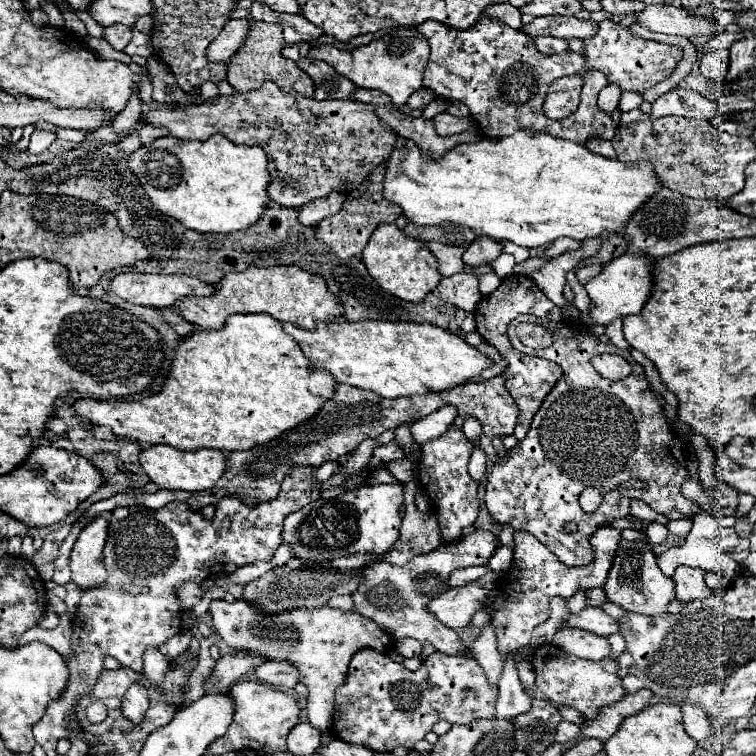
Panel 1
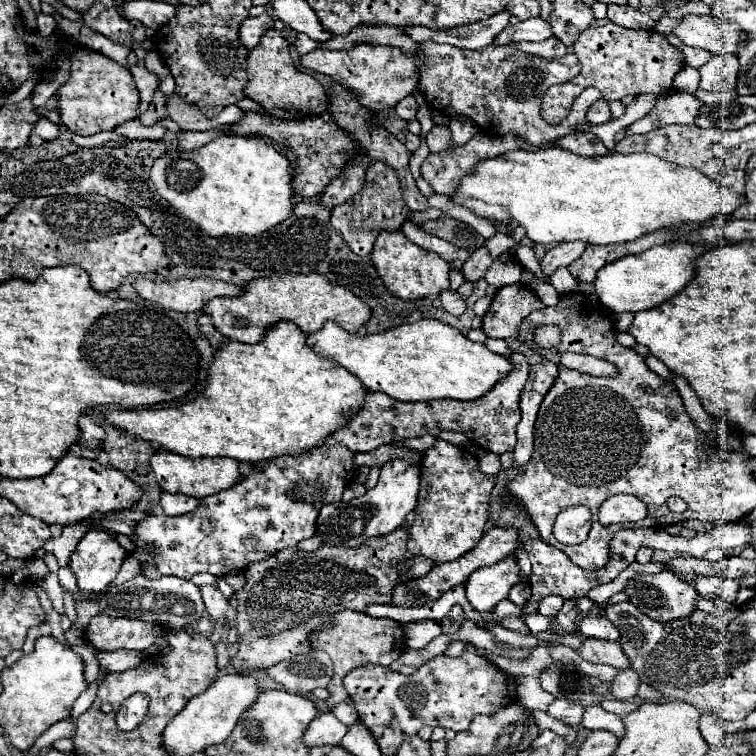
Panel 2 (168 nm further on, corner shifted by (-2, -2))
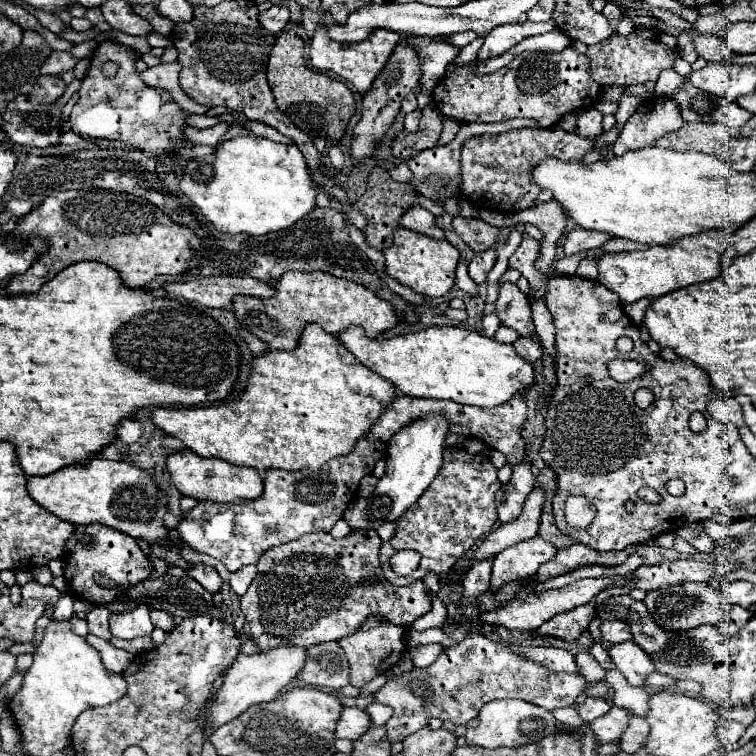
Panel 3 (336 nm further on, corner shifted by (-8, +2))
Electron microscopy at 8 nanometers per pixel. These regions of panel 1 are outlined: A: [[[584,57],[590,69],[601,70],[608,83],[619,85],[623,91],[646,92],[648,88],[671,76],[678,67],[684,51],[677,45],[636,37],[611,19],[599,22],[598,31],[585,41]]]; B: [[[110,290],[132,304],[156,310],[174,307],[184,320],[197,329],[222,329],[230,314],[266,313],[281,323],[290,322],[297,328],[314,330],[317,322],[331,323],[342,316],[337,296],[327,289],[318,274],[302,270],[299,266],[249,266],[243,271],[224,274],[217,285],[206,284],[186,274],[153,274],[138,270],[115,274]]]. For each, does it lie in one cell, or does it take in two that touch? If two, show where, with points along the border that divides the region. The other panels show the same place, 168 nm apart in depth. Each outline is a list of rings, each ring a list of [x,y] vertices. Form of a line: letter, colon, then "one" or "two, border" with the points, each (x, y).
A: one
B: two, border (215, 285), (212, 294), (206, 296), (184, 295), (173, 303), (174, 306)

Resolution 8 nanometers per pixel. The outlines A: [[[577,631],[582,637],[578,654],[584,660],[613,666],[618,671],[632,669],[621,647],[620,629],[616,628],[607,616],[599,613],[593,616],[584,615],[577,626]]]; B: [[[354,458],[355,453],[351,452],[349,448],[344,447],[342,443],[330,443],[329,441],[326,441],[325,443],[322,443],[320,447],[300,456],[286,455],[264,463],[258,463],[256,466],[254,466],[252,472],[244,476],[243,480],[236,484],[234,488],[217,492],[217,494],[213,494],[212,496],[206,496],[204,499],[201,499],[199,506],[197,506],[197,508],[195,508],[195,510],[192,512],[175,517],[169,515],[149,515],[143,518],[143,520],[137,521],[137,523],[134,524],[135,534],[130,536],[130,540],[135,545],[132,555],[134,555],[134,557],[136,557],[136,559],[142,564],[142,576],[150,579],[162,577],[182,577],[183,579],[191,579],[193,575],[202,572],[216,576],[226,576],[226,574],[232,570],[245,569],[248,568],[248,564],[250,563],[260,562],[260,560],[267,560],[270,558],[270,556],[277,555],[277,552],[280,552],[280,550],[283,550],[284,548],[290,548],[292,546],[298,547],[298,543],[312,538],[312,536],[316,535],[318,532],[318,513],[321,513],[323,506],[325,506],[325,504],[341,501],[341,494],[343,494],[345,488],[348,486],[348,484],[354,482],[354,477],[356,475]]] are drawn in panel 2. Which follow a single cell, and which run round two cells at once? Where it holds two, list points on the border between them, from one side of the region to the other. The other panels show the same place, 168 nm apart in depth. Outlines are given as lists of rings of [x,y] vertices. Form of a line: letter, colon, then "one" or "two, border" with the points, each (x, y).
A: two, border (582, 637), (601, 639), (619, 641)
B: one

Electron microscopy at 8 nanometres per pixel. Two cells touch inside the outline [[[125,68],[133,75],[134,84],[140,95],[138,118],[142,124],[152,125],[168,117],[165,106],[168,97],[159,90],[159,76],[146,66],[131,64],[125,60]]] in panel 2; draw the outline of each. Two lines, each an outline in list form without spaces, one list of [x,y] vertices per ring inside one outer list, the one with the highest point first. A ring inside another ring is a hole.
[[[125,60],[125,68],[133,75],[134,84],[140,95],[139,111],[146,112],[150,102],[153,101],[154,94],[159,89],[159,76],[155,72],[148,70],[146,66],[131,64]]]
[[[157,89],[154,94],[153,101],[150,102],[147,111],[140,113],[138,118],[142,124],[152,125],[158,123],[160,120],[168,117],[165,106],[167,105],[168,97]]]

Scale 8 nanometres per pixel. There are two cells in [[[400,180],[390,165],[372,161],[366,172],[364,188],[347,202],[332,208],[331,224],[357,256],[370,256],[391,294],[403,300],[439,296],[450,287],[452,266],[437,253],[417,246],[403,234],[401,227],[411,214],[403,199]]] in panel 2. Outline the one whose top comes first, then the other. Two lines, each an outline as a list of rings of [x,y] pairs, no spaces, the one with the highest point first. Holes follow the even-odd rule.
[[[372,161],[365,177],[365,185],[356,196],[336,208],[332,208],[330,221],[341,234],[347,246],[359,257],[368,257],[374,243],[382,231],[401,230],[403,223],[410,217],[410,209],[403,199],[401,178],[384,162]]]
[[[402,230],[380,232],[369,256],[385,287],[391,294],[403,300],[418,300],[431,295],[439,296],[450,287],[451,264],[437,253],[425,250],[411,242]]]

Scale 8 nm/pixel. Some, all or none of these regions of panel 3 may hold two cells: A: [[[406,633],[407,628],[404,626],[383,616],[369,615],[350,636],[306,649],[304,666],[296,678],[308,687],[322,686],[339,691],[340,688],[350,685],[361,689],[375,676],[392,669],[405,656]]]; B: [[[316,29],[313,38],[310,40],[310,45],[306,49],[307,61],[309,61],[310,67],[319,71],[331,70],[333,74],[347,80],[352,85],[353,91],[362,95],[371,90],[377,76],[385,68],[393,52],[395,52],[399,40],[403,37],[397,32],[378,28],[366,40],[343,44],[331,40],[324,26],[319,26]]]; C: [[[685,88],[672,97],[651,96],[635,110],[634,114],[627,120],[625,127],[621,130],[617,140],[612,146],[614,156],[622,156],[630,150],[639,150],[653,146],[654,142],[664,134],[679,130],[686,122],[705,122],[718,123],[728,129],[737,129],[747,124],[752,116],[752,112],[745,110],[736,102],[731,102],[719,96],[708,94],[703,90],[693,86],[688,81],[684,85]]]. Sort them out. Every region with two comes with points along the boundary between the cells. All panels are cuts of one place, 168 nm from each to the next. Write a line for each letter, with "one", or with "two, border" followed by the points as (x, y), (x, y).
A: two, border (338, 641), (338, 645), (344, 651), (349, 667), (349, 684)
B: one
C: two, border (671, 98), (678, 104), (681, 115), (686, 121)

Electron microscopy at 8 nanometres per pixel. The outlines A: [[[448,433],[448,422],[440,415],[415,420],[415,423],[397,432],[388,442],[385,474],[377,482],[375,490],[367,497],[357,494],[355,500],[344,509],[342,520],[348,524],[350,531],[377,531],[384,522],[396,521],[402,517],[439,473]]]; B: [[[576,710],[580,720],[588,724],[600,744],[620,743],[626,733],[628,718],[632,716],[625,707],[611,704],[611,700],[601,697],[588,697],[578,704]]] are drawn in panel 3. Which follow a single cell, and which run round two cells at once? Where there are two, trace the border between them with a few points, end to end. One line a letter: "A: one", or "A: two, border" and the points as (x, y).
A: one
B: two, border (612, 704), (605, 715), (596, 717), (586, 723)

